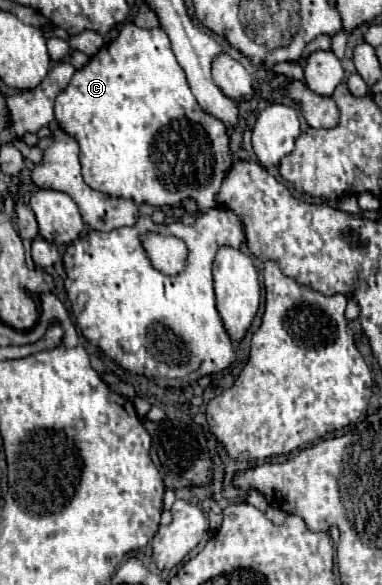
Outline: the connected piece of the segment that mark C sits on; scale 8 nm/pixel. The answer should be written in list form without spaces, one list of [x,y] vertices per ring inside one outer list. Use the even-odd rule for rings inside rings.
[[[126,22],[120,28],[118,36],[110,44],[102,46],[98,50],[98,54],[94,54],[84,68],[76,70],[74,78],[70,80],[70,86],[62,94],[58,94],[58,98],[54,102],[54,114],[56,114],[60,130],[64,130],[68,136],[72,136],[78,142],[78,146],[80,146],[80,164],[82,164],[82,178],[84,178],[84,182],[92,190],[106,192],[106,194],[116,196],[116,198],[128,198],[128,200],[134,200],[136,204],[150,204],[150,206],[182,208],[182,202],[186,198],[194,200],[198,204],[200,212],[206,212],[206,210],[212,210],[212,208],[218,206],[216,196],[218,196],[220,184],[222,184],[226,172],[230,170],[230,166],[233,164],[233,155],[229,146],[230,137],[223,122],[204,112],[198,106],[198,102],[196,102],[196,98],[194,98],[194,94],[192,94],[192,90],[190,90],[190,86],[186,82],[186,74],[184,74],[182,66],[178,66],[178,60],[176,60],[172,48],[170,48],[168,34],[160,27],[144,29],[138,28],[132,22]],[[200,126],[206,132],[206,138],[200,138]]]

